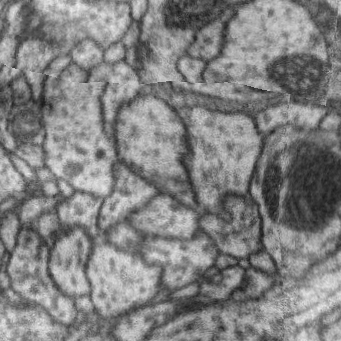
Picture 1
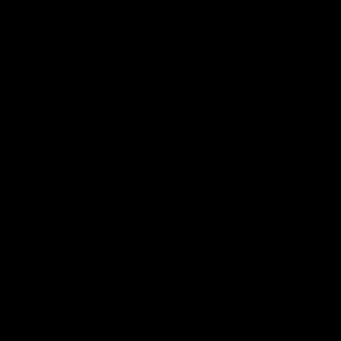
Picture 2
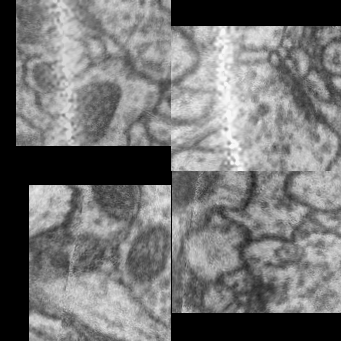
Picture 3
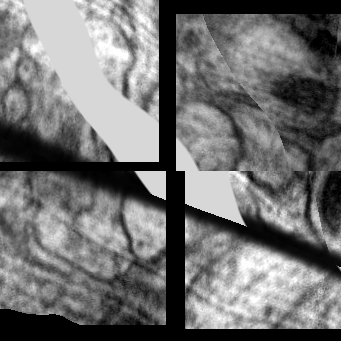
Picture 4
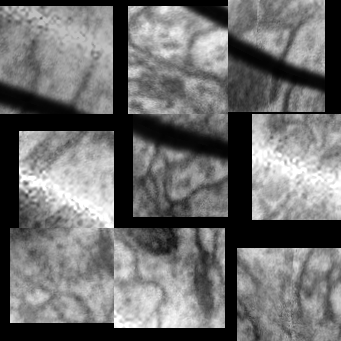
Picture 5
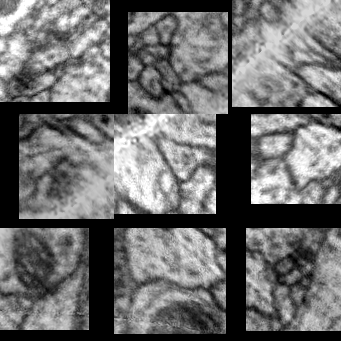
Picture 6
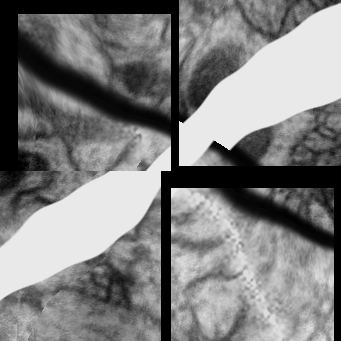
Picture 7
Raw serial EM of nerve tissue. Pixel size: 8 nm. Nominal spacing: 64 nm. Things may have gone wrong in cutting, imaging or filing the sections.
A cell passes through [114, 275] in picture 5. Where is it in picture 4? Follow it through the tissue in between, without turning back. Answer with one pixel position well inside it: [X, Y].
[193, 38]

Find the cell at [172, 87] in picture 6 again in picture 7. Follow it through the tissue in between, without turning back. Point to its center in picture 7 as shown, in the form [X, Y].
[328, 161]

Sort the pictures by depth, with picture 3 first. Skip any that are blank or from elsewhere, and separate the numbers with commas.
3, 7, 6, 4, 1, 5

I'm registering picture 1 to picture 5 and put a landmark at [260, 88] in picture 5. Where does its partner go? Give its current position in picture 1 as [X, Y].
[288, 208]

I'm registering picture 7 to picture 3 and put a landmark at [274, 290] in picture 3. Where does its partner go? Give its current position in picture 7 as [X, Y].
[131, 284]

